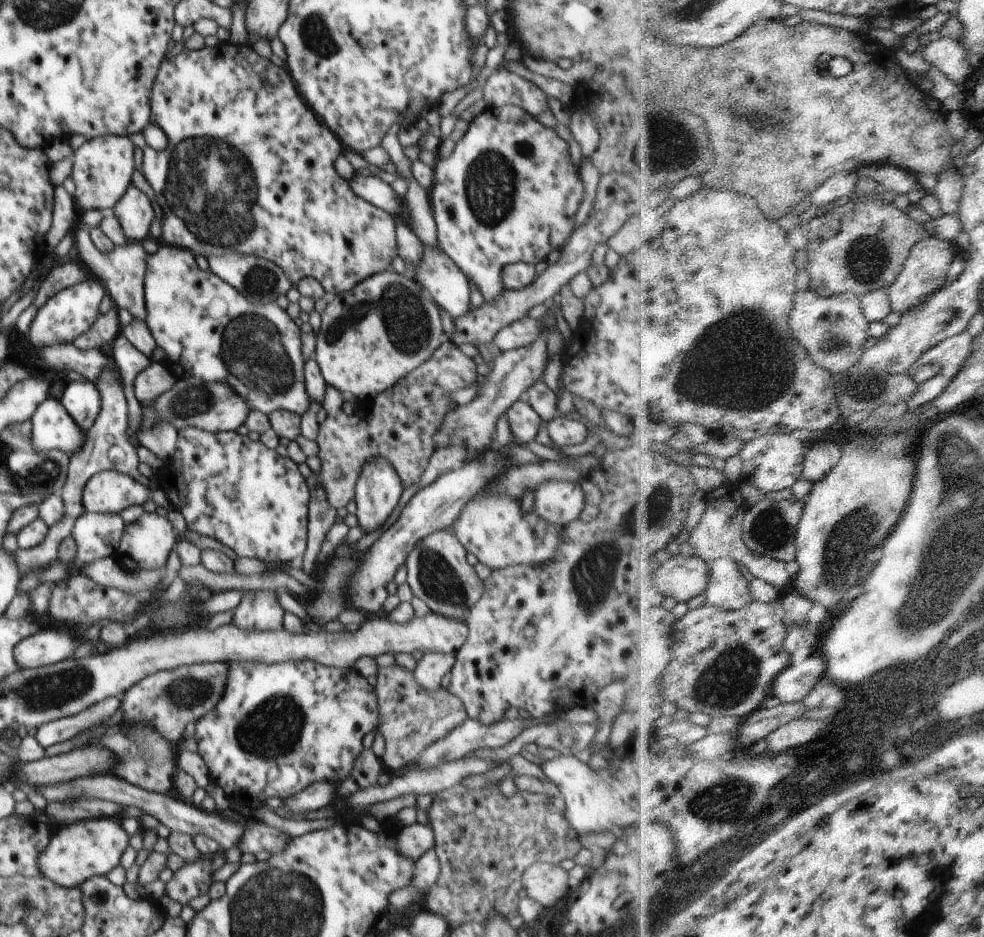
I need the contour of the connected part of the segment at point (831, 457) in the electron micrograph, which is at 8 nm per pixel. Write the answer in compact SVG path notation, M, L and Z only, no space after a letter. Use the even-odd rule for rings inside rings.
M820 442L814 444L805 461L803 479L814 484L822 482L824 478L838 468L843 460L844 446L835 442Z

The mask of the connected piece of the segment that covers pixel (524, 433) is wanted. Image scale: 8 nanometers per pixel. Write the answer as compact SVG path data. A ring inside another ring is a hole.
M524 398L524 399L516 400L516 402L514 402L514 404L512 404L512 406L510 406L510 407L507 409L506 416L508 417L508 423L510 424L510 430L511 430L511 433L512 433L514 439L513 439L513 442L512 442L510 445L502 445L502 446L500 446L500 449L502 449L504 446L508 446L508 447L509 447L509 446L511 446L511 445L526 447L526 446L529 444L529 442L532 441L532 440L534 440L535 436L538 434L538 430L539 430L540 425L541 425L541 423L542 423L542 420L541 420L540 416L534 411L534 408L532 408L532 406L528 403L528 401L527 401L525 398Z

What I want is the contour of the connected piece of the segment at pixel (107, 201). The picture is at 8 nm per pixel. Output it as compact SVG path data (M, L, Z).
M100 136L88 139L78 150L74 150L70 176L76 186L73 197L79 213L92 210L109 212L114 208L131 184L135 171L134 149L128 136Z

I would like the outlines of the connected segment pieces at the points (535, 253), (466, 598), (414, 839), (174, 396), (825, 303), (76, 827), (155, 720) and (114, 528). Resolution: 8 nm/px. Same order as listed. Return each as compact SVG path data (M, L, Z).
M512 106L484 108L484 111L470 122L466 134L456 142L452 153L448 157L437 155L436 166L433 171L434 179L430 190L430 206L434 213L434 222L437 225L439 248L446 256L450 256L450 260L454 260L454 264L458 266L460 272L466 276L468 282L469 280L473 282L481 292L484 302L488 302L488 304L498 300L498 296L502 296L505 289L504 282L502 282L502 270L508 264L524 262L535 266L541 261L546 261L547 256L554 250L561 251L564 248L575 230L576 214L582 200L584 200L584 194L586 194L584 182L577 168L572 164L568 143L565 143L554 129L540 124L540 120L536 120L536 116L531 116L528 112L525 112L524 108Z
M448 529L428 534L412 548L412 552L408 552L408 558L404 562L408 571L406 582L412 594L424 602L431 612L465 621L470 608L484 594L483 581L468 563L467 554L458 538Z
M412 824L399 829L396 837L398 852L410 860L417 860L427 850L434 847L434 830L429 824Z
M196 377L178 379L170 390L166 390L162 396L154 400L152 406L141 406L141 409L142 422L136 431L136 436L142 428L152 428L154 424L160 424L160 422L170 422L177 431L182 428L198 428L198 430L212 432L212 434L236 431L239 426L244 425L248 412L251 412L246 399L237 395L228 384L204 382Z
M811 289L806 292L796 292L794 296L794 310L791 313L790 326L794 330L794 338L798 338L810 358L833 372L838 371L841 365L845 365L852 354L864 348L871 338L871 322L864 315L862 298L854 293L844 293L831 298L820 296Z
M98 818L93 820L83 820L74 824L64 825L51 836L48 847L38 856L38 869L42 875L52 883L65 888L78 887L82 882L92 878L92 876L106 876L108 872L120 865L121 857L129 846L129 837L123 826L118 824L114 818Z
M206 662L194 666L174 668L146 676L126 690L122 702L123 717L120 728L132 724L150 724L168 742L178 742L189 723L198 722L206 712L212 712L227 687L230 662Z
M86 511L74 522L72 528L76 556L70 564L74 564L74 568L86 568L90 562L113 557L124 534L124 524L120 513Z

